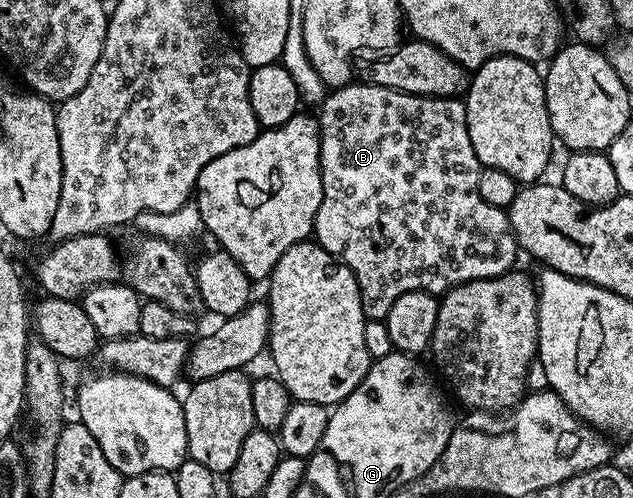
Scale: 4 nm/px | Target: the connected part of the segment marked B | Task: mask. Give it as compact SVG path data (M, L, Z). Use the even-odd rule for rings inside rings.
M349 83L343 85L341 89L332 89L328 96L324 98L323 105L318 109L318 120L320 122L320 174L322 175L322 203L318 207L318 215L316 216L316 224L314 226L314 240L316 244L321 245L326 251L330 251L330 255L334 255L337 261L346 263L346 267L350 267L350 271L354 271L356 282L360 288L360 298L362 299L362 311L365 318L370 321L383 321L388 316L390 307L394 307L394 299L398 299L398 295L406 295L410 291L424 290L425 293L433 295L443 295L452 288L453 285L461 285L467 281L477 281L478 279L490 279L497 277L503 273L509 272L513 268L512 265L516 261L516 253L518 254L518 246L516 236L512 234L510 227L510 219L505 210L494 207L490 203L486 203L486 199L482 199L482 195L478 191L478 179L480 178L481 163L478 155L474 155L474 143L470 143L470 131L466 123L466 107L464 101L455 97L428 97L422 94L407 94L406 91L391 90L390 87L378 85L365 85L363 83Z

